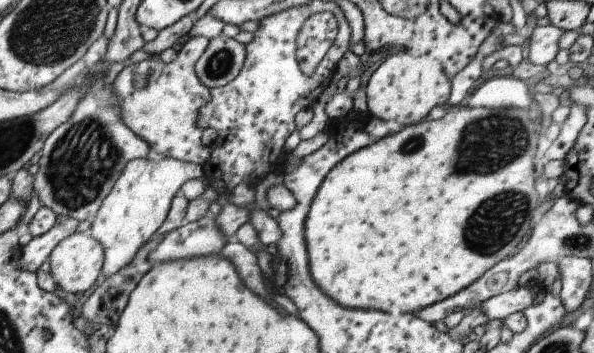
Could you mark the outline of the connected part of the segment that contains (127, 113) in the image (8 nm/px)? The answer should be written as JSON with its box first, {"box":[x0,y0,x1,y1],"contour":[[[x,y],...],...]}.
{"box":[110,36,211,165],"contour":[[[190,36],[169,63],[145,59],[123,66],[110,88],[120,103],[120,121],[130,127],[146,145],[164,158],[174,158],[203,165],[209,158],[211,145],[202,145],[202,128],[198,125],[198,109],[210,101],[210,91],[196,77],[194,63],[204,53],[208,39]]]}

